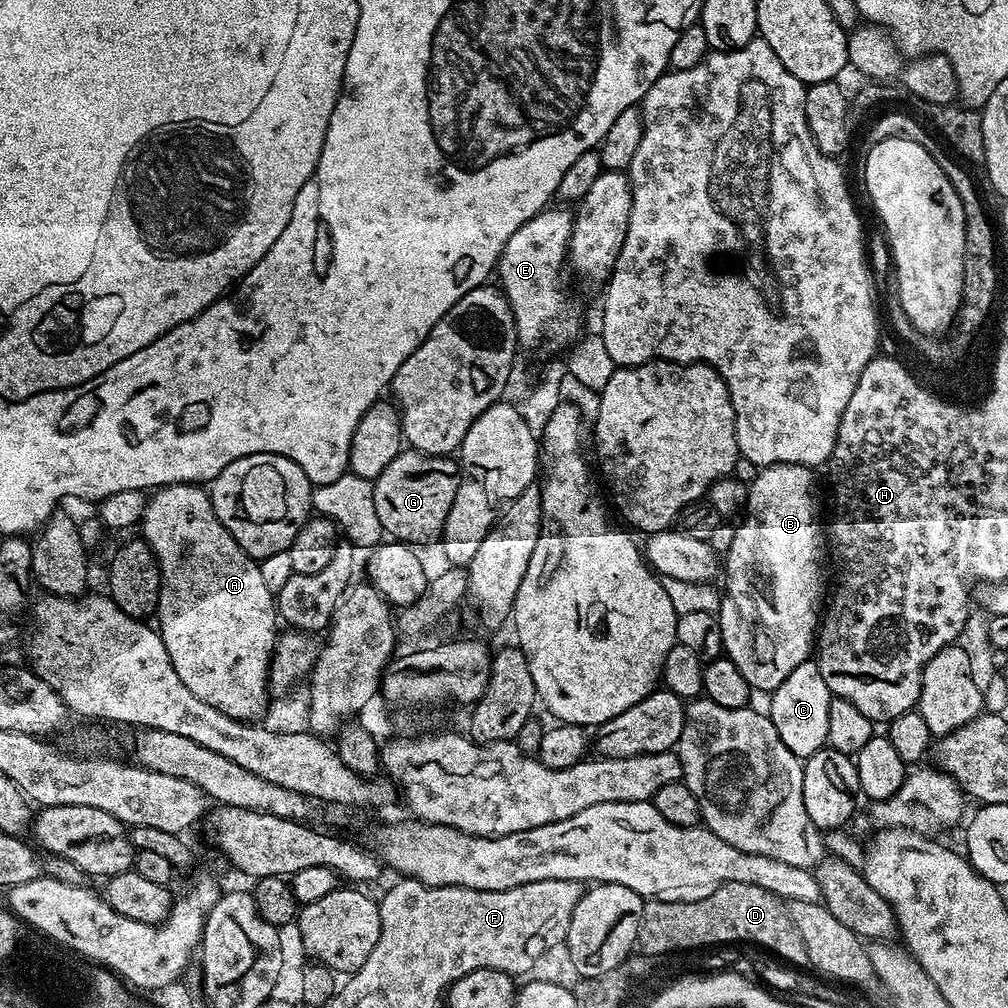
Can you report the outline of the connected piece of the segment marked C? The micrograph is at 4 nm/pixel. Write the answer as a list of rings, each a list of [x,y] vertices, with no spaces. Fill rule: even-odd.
[[[810,658],[802,662],[802,666],[794,666],[794,670],[786,674],[786,682],[772,691],[769,699],[772,701],[766,707],[767,716],[774,722],[774,730],[778,730],[778,738],[786,742],[786,750],[790,750],[795,756],[807,758],[827,745],[826,726],[830,722],[832,697],[815,659]]]

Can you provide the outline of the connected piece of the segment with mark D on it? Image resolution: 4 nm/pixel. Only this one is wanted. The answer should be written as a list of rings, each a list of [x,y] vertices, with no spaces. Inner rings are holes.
[[[730,882],[719,886],[714,894],[696,902],[666,902],[649,899],[644,906],[643,944],[647,952],[660,952],[665,948],[687,944],[701,944],[711,940],[737,940],[760,942],[781,960],[808,964],[806,946],[802,934],[794,926],[785,901],[763,889],[746,882]]]

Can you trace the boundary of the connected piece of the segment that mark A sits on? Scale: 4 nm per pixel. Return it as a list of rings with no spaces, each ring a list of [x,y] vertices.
[[[167,484],[165,488],[155,489],[147,497],[144,516],[140,519],[138,528],[139,531],[144,531],[141,532],[142,539],[147,542],[150,550],[156,556],[157,562],[160,563],[160,601],[154,616],[155,619],[160,619],[158,631],[166,646],[166,654],[170,654],[170,662],[174,662],[174,670],[178,670],[178,678],[182,678],[182,686],[186,686],[186,690],[190,690],[190,694],[194,694],[194,698],[202,698],[202,702],[206,702],[206,706],[210,706],[214,710],[222,710],[222,714],[226,714],[232,720],[259,721],[268,711],[270,705],[268,669],[272,666],[272,653],[276,651],[278,639],[276,601],[274,593],[266,590],[266,582],[262,579],[259,563],[244,553],[242,546],[238,546],[238,542],[230,534],[230,530],[226,530],[226,526],[222,526],[222,522],[218,522],[218,518],[214,514],[212,497],[199,484]]]

